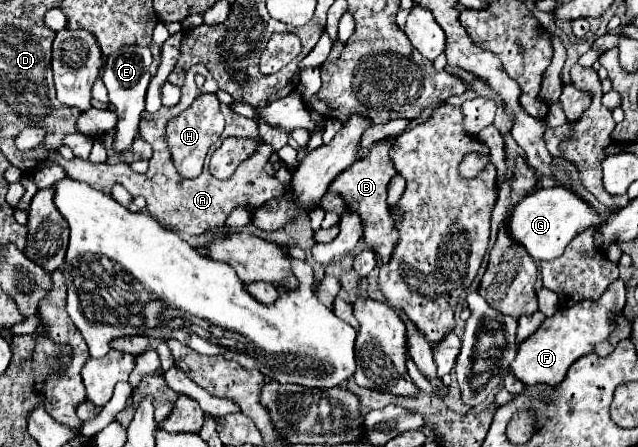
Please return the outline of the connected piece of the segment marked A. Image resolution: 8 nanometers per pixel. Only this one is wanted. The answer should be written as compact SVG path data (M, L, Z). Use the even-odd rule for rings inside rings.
M197 64L193 66L189 72L187 72L187 78L185 78L185 86L181 88L181 102L175 106L175 108L161 108L159 112L155 114L149 114L149 112L143 112L141 116L141 134L145 140L149 140L149 144L153 146L153 156L149 160L149 170L145 174L139 174L134 172L130 165L126 163L119 163L116 165L108 165L106 162L91 164L89 160L65 160L61 158L59 154L49 154L49 158L53 162L57 162L59 166L63 166L67 170L67 176L73 178L73 180L79 180L79 182L85 182L89 184L91 188L97 188L101 190L103 194L111 194L111 188L114 184L121 184L125 186L133 196L145 196L147 198L147 210L149 214L159 220L165 228L171 228L179 234L205 234L205 232L211 232L213 228L221 228L225 224L225 218L231 214L233 208L257 208L261 206L263 202L267 202L269 198L275 198L275 196L281 196L283 194L283 184L275 178L275 176L269 176L263 168L267 164L267 160L271 158L273 154L273 148L269 148L269 144L265 144L265 148L259 148L255 156L247 158L239 168L237 168L237 176L235 178L229 178L229 180L217 180L211 176L209 168L205 166L205 172L199 176L199 178L183 178L179 176L179 172L175 170L173 166L173 160L169 156L169 150L163 142L163 128L167 126L169 118L173 116L179 116L183 110L187 110L191 106L191 102L195 98L199 98L201 94L205 92L217 92L217 82L215 78L209 74L209 70L203 66L203 64ZM201 74L205 78L203 86L197 86L195 84L195 76Z

